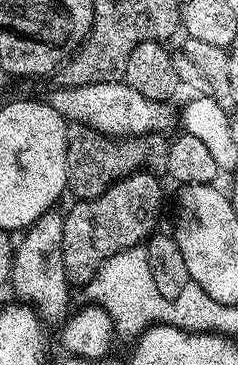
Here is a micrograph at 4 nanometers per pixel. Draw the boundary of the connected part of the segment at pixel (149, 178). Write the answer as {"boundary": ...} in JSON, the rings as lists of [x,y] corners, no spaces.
{"boundary":[[[138,172],[135,174],[129,175],[128,178],[121,178],[117,182],[113,182],[110,184],[106,190],[102,192],[99,196],[95,196],[94,198],[87,198],[84,200],[74,201],[72,204],[73,207],[68,211],[67,209],[63,214],[63,264],[67,268],[67,272],[69,273],[70,279],[74,283],[80,282],[80,284],[86,284],[92,280],[95,276],[97,269],[107,260],[111,258],[111,256],[115,256],[116,253],[120,252],[120,250],[131,248],[132,246],[142,245],[158,229],[157,221],[161,218],[161,186],[157,183],[158,175],[153,172]]]}

